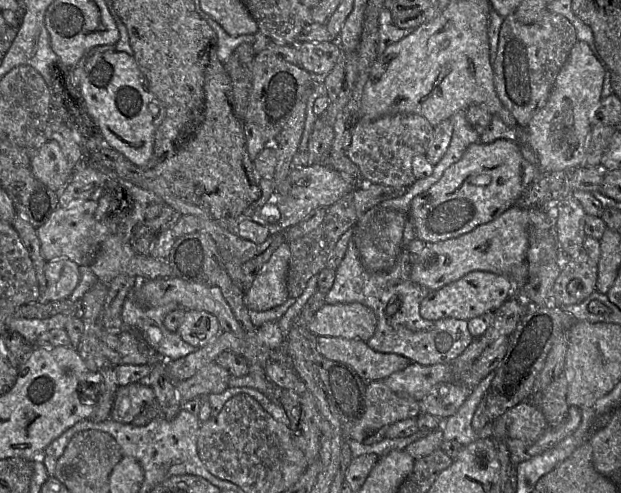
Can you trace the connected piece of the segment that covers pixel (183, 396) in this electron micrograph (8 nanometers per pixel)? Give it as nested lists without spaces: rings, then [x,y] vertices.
[[[215,362],[203,367],[191,378],[177,383],[181,405],[202,395],[221,394],[229,388],[232,375]]]

